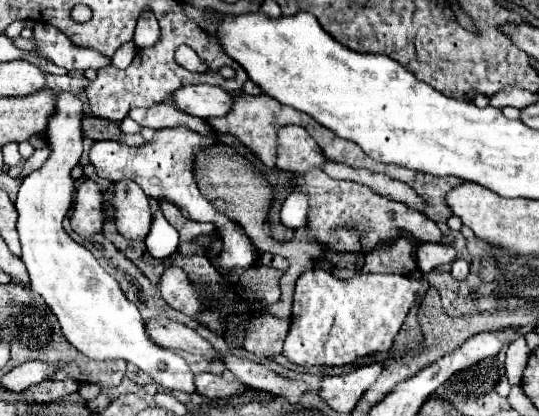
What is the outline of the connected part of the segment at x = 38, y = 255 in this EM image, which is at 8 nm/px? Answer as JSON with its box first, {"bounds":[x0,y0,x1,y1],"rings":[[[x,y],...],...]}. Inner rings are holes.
{"bounds":[17,94,195,394],"rings":[[[55,94],[55,112],[51,114],[45,130],[47,148],[51,154],[39,170],[21,182],[17,194],[17,230],[23,246],[21,260],[29,270],[31,288],[43,296],[51,312],[57,316],[65,338],[87,358],[121,358],[151,374],[163,390],[183,390],[195,394],[195,376],[189,364],[177,352],[159,348],[149,340],[137,306],[125,298],[117,280],[101,268],[101,264],[87,248],[77,244],[63,230],[63,218],[67,216],[75,194],[75,180],[71,178],[71,170],[77,166],[83,152],[83,116],[85,104],[75,94]]]}

